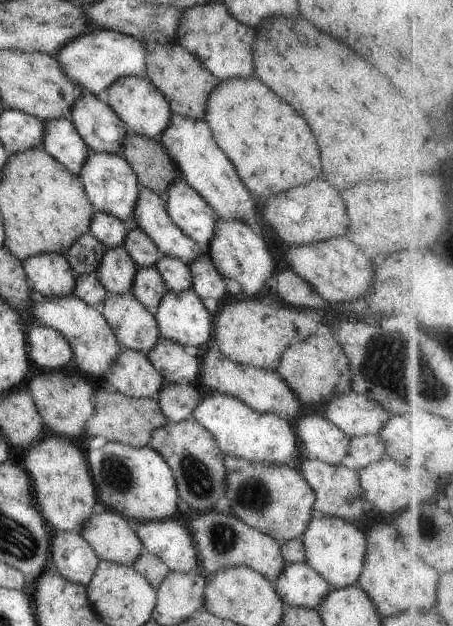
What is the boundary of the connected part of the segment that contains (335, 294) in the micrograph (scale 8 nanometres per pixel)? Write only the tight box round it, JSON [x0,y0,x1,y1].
[283,235,375,304]

